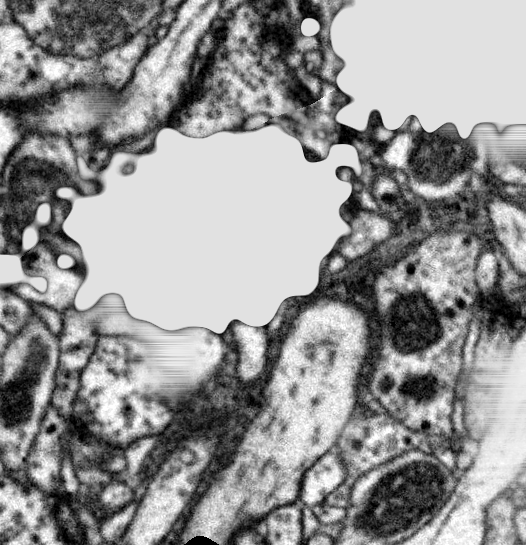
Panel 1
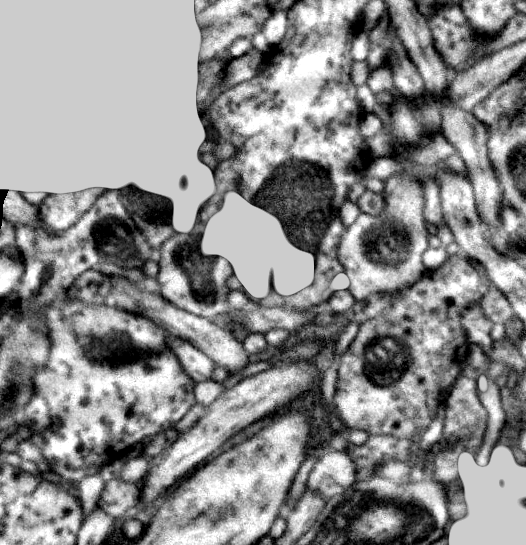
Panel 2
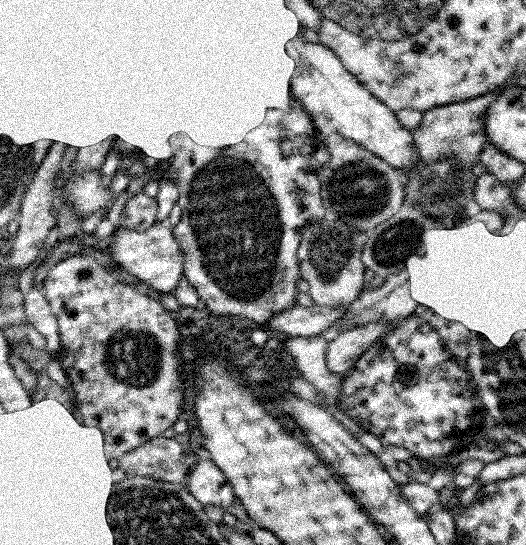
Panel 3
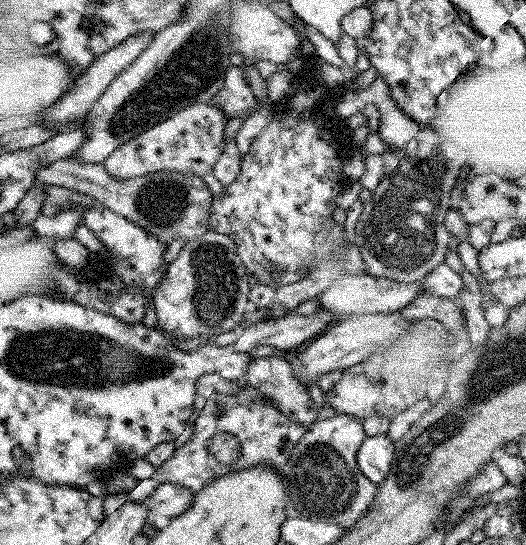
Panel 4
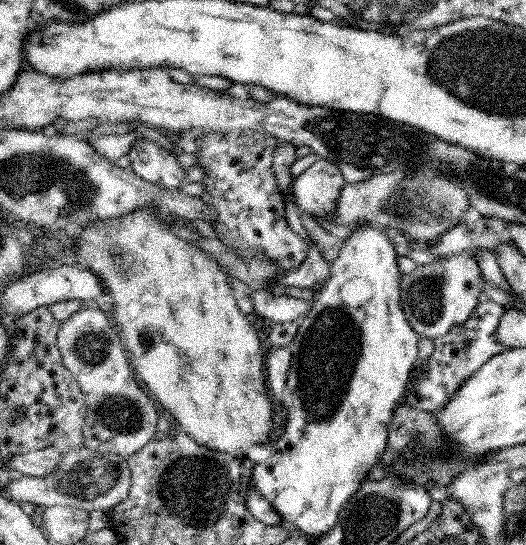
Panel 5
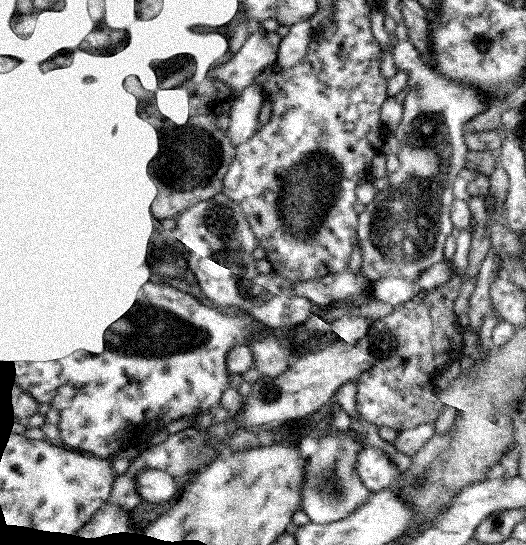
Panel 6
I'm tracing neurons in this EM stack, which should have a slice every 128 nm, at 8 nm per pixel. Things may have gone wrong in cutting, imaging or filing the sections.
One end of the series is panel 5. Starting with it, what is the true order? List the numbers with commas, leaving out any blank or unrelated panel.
5, 1, 3, 2, 6, 4

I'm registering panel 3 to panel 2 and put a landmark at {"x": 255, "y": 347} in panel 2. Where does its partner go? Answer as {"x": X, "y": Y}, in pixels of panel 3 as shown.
{"x": 270, "y": 347}

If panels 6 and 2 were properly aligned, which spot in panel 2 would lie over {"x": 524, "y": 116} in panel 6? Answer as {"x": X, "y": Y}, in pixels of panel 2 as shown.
{"x": 502, "y": 122}

